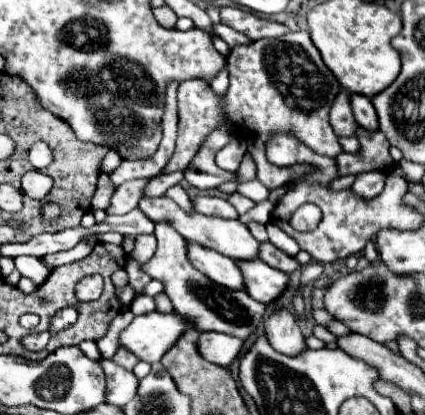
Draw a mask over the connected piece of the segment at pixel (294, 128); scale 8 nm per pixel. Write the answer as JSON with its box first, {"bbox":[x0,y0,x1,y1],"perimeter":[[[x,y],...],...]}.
{"bbox":[164,32,342,172],"perimeter":[[[288,32],[280,38],[262,38],[234,46],[230,50],[228,72],[230,86],[224,98],[218,98],[210,84],[202,78],[180,82],[176,152],[164,172],[186,168],[202,140],[206,140],[206,136],[222,124],[232,124],[244,132],[256,134],[262,142],[268,142],[276,132],[292,134],[314,152],[330,158],[336,158],[342,152],[342,146],[328,122],[330,106],[334,96],[340,92],[340,84],[322,62],[308,32]]]}

